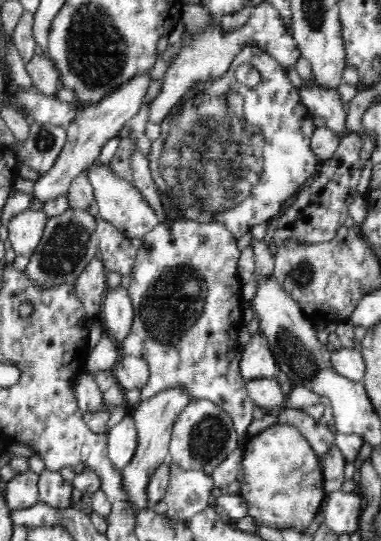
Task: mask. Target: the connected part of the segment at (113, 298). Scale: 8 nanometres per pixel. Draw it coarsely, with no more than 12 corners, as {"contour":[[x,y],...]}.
{"contour":[[108,287],[100,321],[104,332],[122,341],[135,311],[129,291]]}

